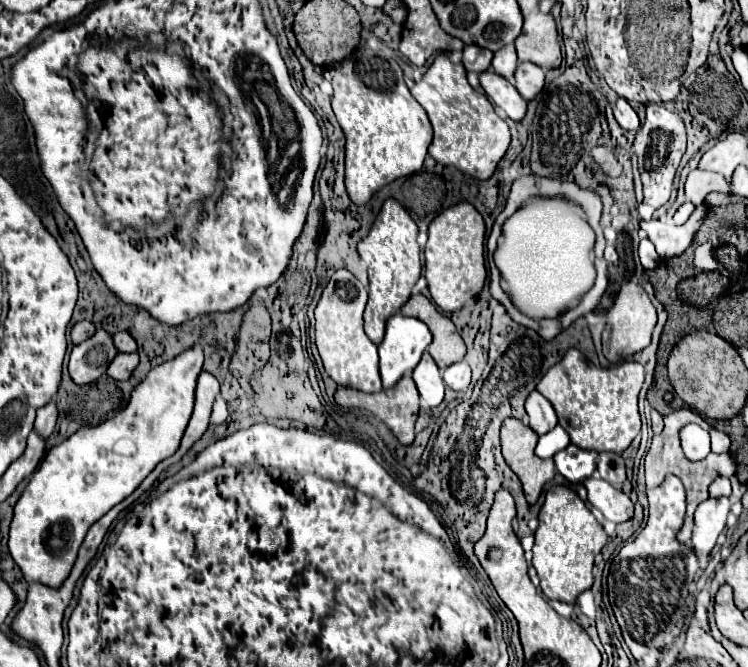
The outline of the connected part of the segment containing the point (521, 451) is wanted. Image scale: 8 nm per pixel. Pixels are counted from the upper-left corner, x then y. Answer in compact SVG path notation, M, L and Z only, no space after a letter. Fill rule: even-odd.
M505 419L501 425L501 447L507 465L519 477L527 501L533 505L547 481L555 475L555 463L535 455L537 433L519 419Z

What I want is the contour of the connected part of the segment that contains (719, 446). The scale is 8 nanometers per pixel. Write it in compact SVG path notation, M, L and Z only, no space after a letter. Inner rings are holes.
M711 429L709 431L709 435L711 435L711 451L729 451L729 437L725 435L725 433L721 433L721 431L717 431L717 429Z

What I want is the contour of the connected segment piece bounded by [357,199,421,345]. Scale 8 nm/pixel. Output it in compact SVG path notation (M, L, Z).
M387 199L369 235L359 241L357 251L361 259L369 265L369 301L365 307L365 333L375 345L379 345L383 341L387 319L405 305L413 285L421 275L417 225L399 201Z

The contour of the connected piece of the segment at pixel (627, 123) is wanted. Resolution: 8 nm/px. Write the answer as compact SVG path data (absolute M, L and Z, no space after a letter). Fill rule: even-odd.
M617 99L617 103L615 103L615 119L627 131L633 131L633 129L639 127L639 117L637 117L635 109L625 99Z

